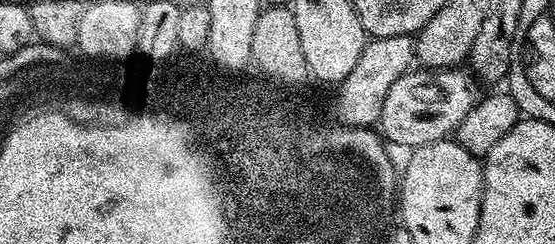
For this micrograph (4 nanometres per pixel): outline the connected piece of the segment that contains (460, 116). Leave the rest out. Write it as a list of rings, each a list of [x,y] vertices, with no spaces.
[[[462,68],[411,69],[404,76],[400,76],[400,80],[396,80],[392,88],[388,88],[388,96],[384,96],[381,137],[387,143],[407,148],[449,139],[476,103],[473,81],[475,79]]]

